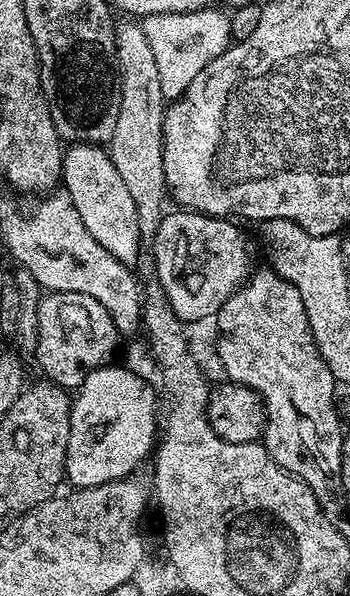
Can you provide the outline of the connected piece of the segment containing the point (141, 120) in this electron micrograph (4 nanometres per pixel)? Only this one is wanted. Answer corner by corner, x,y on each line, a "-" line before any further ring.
133,19
121,20
115,25
115,43
121,68
122,93
119,99
119,119
115,119
115,131
109,136
107,152
131,199
135,199
135,216
139,219
142,242
151,243
155,239
155,231
159,231
163,216
161,200
167,197
163,171
167,102
159,83
155,55
151,52
151,43
147,43
147,35
143,35
143,27

